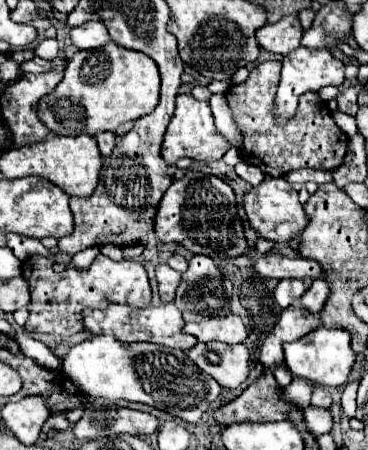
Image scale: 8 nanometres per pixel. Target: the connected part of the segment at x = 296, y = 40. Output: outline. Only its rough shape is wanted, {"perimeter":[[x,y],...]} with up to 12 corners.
{"perimeter":[[298,16],[256,30],[260,48],[286,54],[300,46]]}

